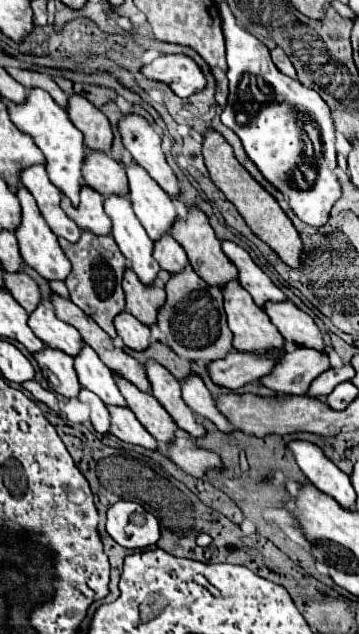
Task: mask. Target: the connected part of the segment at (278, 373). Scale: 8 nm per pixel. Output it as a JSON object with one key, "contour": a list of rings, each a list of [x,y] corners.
{"contour":[[[290,347],[286,355],[276,363],[272,373],[260,381],[278,393],[306,395],[310,383],[326,369],[330,369],[330,357],[326,351]]]}

